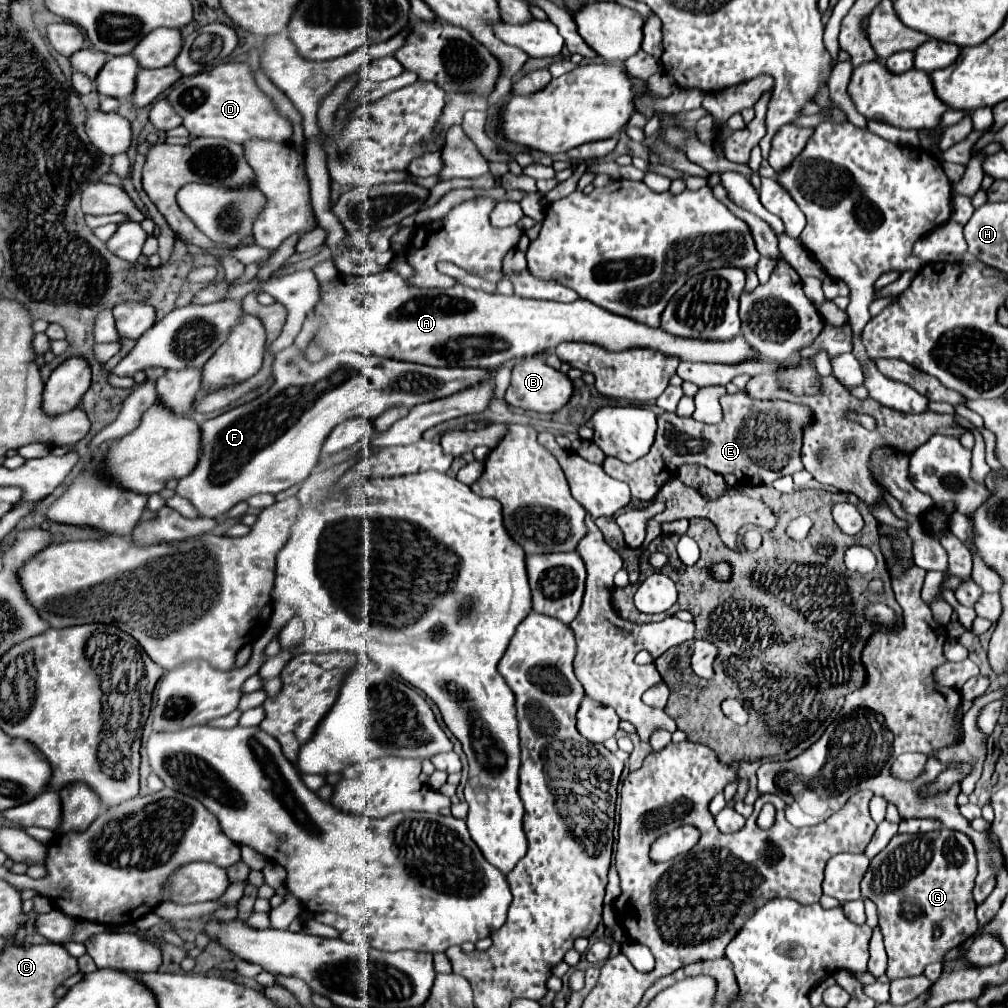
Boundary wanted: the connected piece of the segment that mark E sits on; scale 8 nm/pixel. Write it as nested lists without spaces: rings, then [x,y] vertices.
[[[743,392],[721,396],[721,406],[725,418],[715,426],[695,422],[693,418],[679,418],[673,412],[661,414],[657,418],[657,438],[647,456],[633,464],[621,464],[617,458],[605,458],[603,470],[611,478],[627,482],[631,496],[643,502],[651,502],[667,482],[667,476],[683,464],[701,464],[717,474],[735,474],[743,484],[751,486],[771,484],[781,476],[803,470],[801,430],[811,422],[811,410],[807,410],[807,406],[783,400],[755,402]]]

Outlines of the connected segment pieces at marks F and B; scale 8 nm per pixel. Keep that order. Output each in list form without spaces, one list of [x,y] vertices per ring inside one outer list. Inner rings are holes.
[[[293,344],[281,350],[273,360],[273,386],[259,398],[245,402],[213,420],[201,424],[201,458],[191,474],[179,480],[177,494],[187,498],[201,516],[219,518],[237,502],[243,502],[255,494],[279,494],[295,484],[301,484],[313,468],[319,464],[319,454],[329,432],[349,420],[365,418],[373,422],[379,414],[393,406],[413,408],[421,402],[437,400],[473,384],[479,384],[487,376],[463,376],[461,368],[431,368],[405,360],[391,360],[381,356],[363,356],[359,352],[327,354],[319,362],[309,362],[301,350]]]
[[[531,358],[515,364],[511,374],[511,384],[505,392],[505,402],[509,406],[533,410],[533,412],[557,412],[569,402],[571,394],[573,394],[573,384],[563,372],[553,370],[541,358]]]

